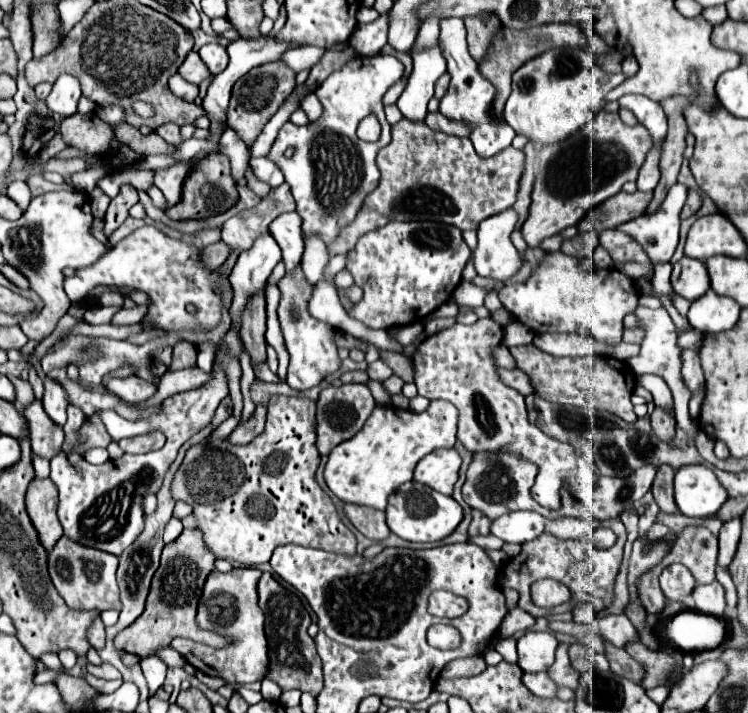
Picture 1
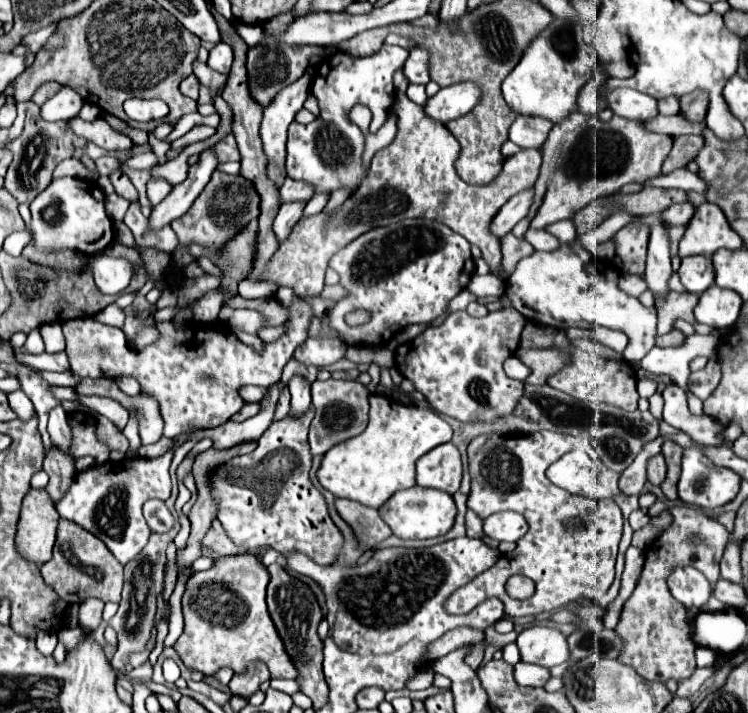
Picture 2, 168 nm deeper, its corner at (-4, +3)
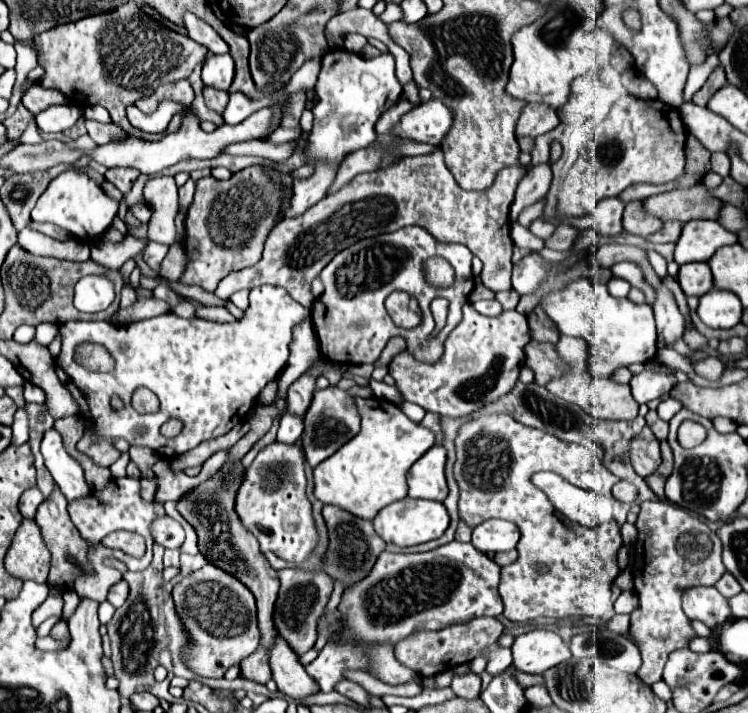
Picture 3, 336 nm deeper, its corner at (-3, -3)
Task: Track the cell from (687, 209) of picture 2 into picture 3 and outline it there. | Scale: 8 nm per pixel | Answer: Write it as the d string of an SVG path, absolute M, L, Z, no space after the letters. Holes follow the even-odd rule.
M666 221L664 227L658 233L654 233L654 235L650 235L646 239L652 241L652 243L668 243L668 241L676 243L678 237L680 237L680 231L682 231L682 223L678 223L678 221Z

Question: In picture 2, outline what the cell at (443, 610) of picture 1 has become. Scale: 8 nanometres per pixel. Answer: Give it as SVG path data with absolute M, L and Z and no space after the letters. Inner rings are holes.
M537 431L517 435L479 435L469 443L471 493L467 507L481 519L497 511L517 511L527 519L529 531L517 541L511 555L501 555L491 569L481 573L469 585L457 589L447 599L445 609L449 613L469 613L487 597L497 597L503 601L509 617L525 617L553 611L581 599L599 601L607 593L615 577L617 545L623 531L619 507L607 507L603 513L591 499L573 497L567 491L557 489L557 485L545 477L545 469L573 449L571 439L571 435L555 431ZM567 519L579 519L581 527L567 529ZM517 573L535 583L535 595L525 601L511 599L505 591L505 581Z

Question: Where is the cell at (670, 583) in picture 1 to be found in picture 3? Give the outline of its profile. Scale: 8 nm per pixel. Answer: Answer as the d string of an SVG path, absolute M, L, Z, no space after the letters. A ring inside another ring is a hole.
M688 587L682 593L682 609L690 619L704 621L710 629L732 617L728 601L716 587Z

